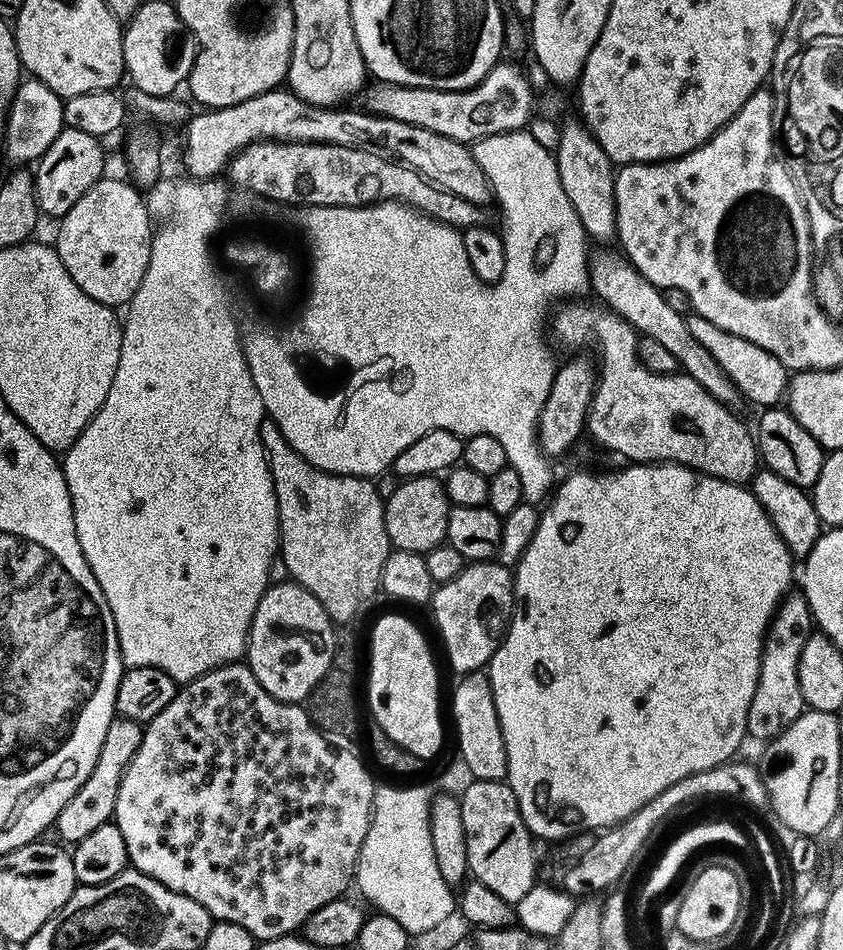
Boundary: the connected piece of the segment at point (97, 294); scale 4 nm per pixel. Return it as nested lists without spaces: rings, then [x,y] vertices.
[[[101,178],[59,221],[54,247],[62,266],[98,302],[126,306],[134,298],[150,262],[154,220],[141,189],[124,180]]]

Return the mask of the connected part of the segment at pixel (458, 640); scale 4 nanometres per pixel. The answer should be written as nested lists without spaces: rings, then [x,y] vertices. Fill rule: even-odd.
[[[472,562],[457,574],[450,582],[439,585],[433,591],[430,601],[432,616],[436,619],[436,628],[440,631],[440,640],[444,643],[444,652],[448,655],[448,664],[456,674],[479,672],[491,660],[500,646],[508,622],[514,615],[514,572],[503,562]]]

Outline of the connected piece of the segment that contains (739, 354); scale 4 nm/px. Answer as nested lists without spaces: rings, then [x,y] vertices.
[[[695,314],[687,317],[687,323],[690,334],[714,356],[724,373],[748,400],[751,399],[760,404],[759,406],[774,406],[785,397],[790,379],[789,373],[784,364],[778,358],[774,358],[765,348],[755,346],[748,339],[732,335],[714,326],[714,322]]]

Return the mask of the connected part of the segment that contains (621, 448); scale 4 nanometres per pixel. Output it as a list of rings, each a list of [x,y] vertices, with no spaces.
[[[570,302],[563,305],[557,314],[552,318],[554,322],[554,330],[557,338],[564,344],[570,344],[572,346],[580,346],[584,341],[594,338],[596,342],[596,348],[600,351],[600,364],[598,360],[598,379],[596,381],[596,390],[594,397],[592,398],[590,409],[590,430],[594,432],[596,438],[596,444],[600,448],[609,448],[612,452],[617,452],[620,456],[625,456],[625,461],[635,462],[637,464],[654,464],[657,462],[675,462],[677,464],[684,464],[687,468],[695,468],[697,472],[705,472],[708,476],[716,476],[720,480],[729,480],[732,484],[744,484],[751,481],[752,477],[756,475],[758,471],[758,453],[756,451],[756,441],[754,439],[753,429],[747,428],[738,417],[735,416],[736,412],[731,407],[719,401],[718,398],[712,397],[706,389],[698,384],[694,378],[685,374],[673,374],[664,375],[662,373],[654,373],[642,364],[637,350],[639,346],[639,337],[637,332],[627,323],[608,308],[595,304],[596,306],[588,306],[586,304],[580,304],[584,302]]]

